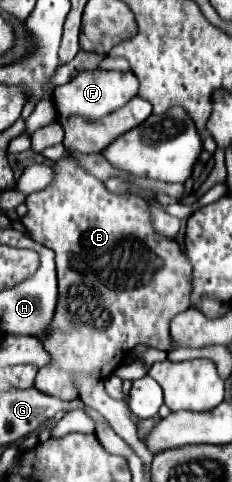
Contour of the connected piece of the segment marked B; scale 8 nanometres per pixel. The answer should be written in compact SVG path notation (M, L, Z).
M136 96L118 112L112 112L98 122L86 122L82 118L62 120L60 124L66 132L64 146L68 152L52 164L54 180L44 190L32 192L26 198L28 214L22 218L22 224L28 228L32 240L54 250L60 290L50 340L46 342L46 350L52 354L54 362L38 372L34 386L48 396L58 396L60 400L72 400L78 396L76 388L70 384L72 372L88 372L106 380L122 364L128 350L138 344L166 352L172 350L174 342L170 338L168 322L180 310L186 310L190 300L190 262L176 240L162 238L152 230L146 200L139 195L138 202L136 194L120 196L106 190L106 186L96 176L88 174L72 156L74 152L100 154L114 142L114 138L142 124L148 118L148 108L148 100Z

